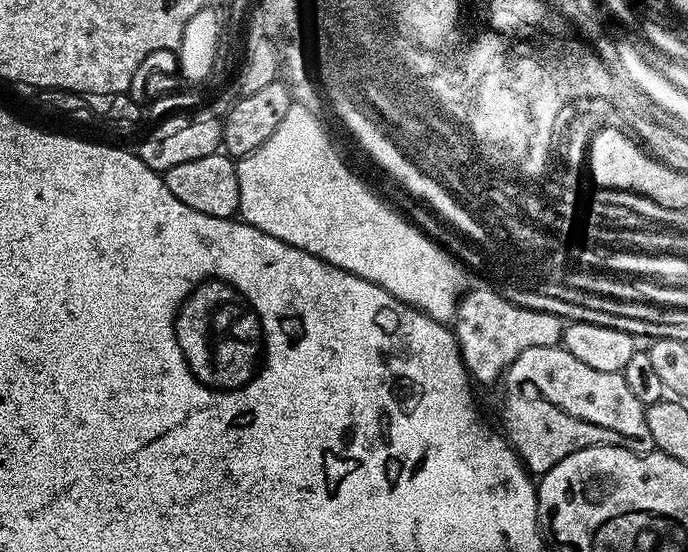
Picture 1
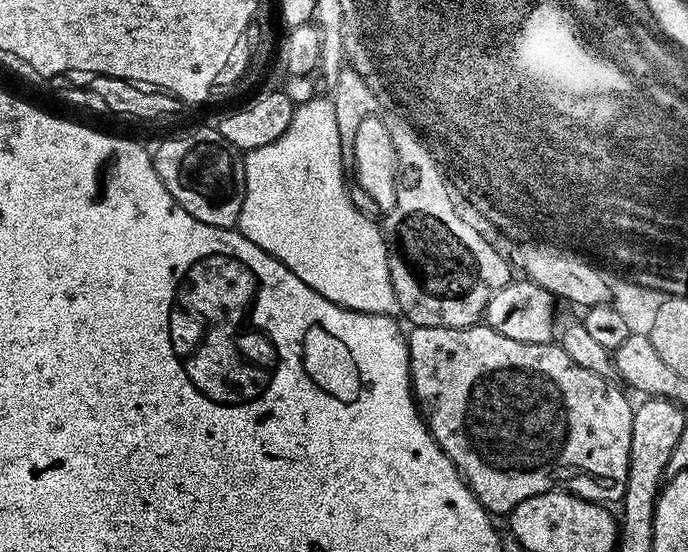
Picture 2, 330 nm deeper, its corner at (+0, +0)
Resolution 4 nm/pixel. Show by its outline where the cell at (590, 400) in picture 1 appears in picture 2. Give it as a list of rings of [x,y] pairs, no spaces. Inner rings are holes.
[[[481,322],[478,324],[471,324],[469,328],[418,328],[413,327],[407,333],[406,339],[408,342],[408,374],[412,377],[412,394],[419,407],[421,416],[424,417],[424,423],[428,425],[430,434],[438,442],[438,446],[450,458],[450,462],[454,462],[454,466],[459,470],[460,476],[468,484],[468,489],[473,492],[478,498],[478,502],[484,508],[487,508],[489,513],[494,516],[498,514],[509,515],[513,509],[517,507],[526,498],[534,497],[539,493],[549,491],[552,484],[548,480],[548,468],[573,468],[571,471],[576,474],[583,474],[586,476],[593,476],[600,481],[605,481],[612,486],[622,486],[628,477],[628,467],[630,466],[630,430],[632,429],[632,414],[634,411],[633,405],[628,405],[628,400],[609,382],[605,377],[594,374],[590,370],[585,370],[583,366],[578,366],[578,362],[574,362],[574,358],[570,358],[570,354],[566,354],[566,350],[562,350],[559,343],[553,342],[551,344],[531,344],[530,342],[514,342],[514,338],[506,338],[506,334],[502,334],[498,330],[489,328],[487,324]]]

